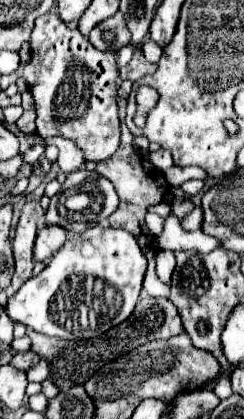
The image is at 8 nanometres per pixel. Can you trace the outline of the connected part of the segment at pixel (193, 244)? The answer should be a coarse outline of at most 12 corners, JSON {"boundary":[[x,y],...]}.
{"boundary":[[174,212],[152,240],[158,250],[212,252],[218,246],[208,234],[186,232]]}

